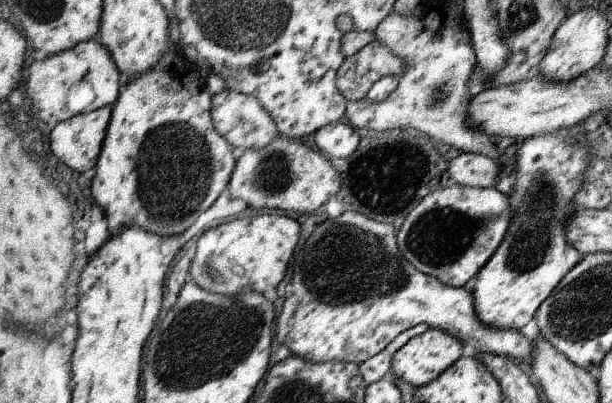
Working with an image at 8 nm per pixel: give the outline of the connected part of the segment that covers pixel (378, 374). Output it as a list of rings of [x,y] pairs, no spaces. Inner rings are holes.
[[[421,323],[420,325],[403,331],[398,337],[395,337],[381,353],[377,353],[373,358],[370,358],[369,361],[362,362],[358,367],[362,373],[363,380],[367,382],[368,386],[371,383],[381,380],[389,372],[392,363],[391,359],[403,345],[409,344],[414,337],[425,333],[428,328],[428,325]]]

